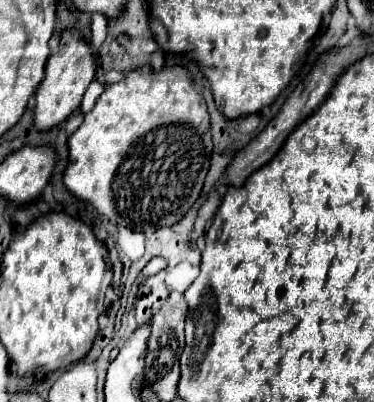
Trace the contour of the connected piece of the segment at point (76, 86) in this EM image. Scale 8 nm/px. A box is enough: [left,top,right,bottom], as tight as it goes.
[33,31,95,131]

